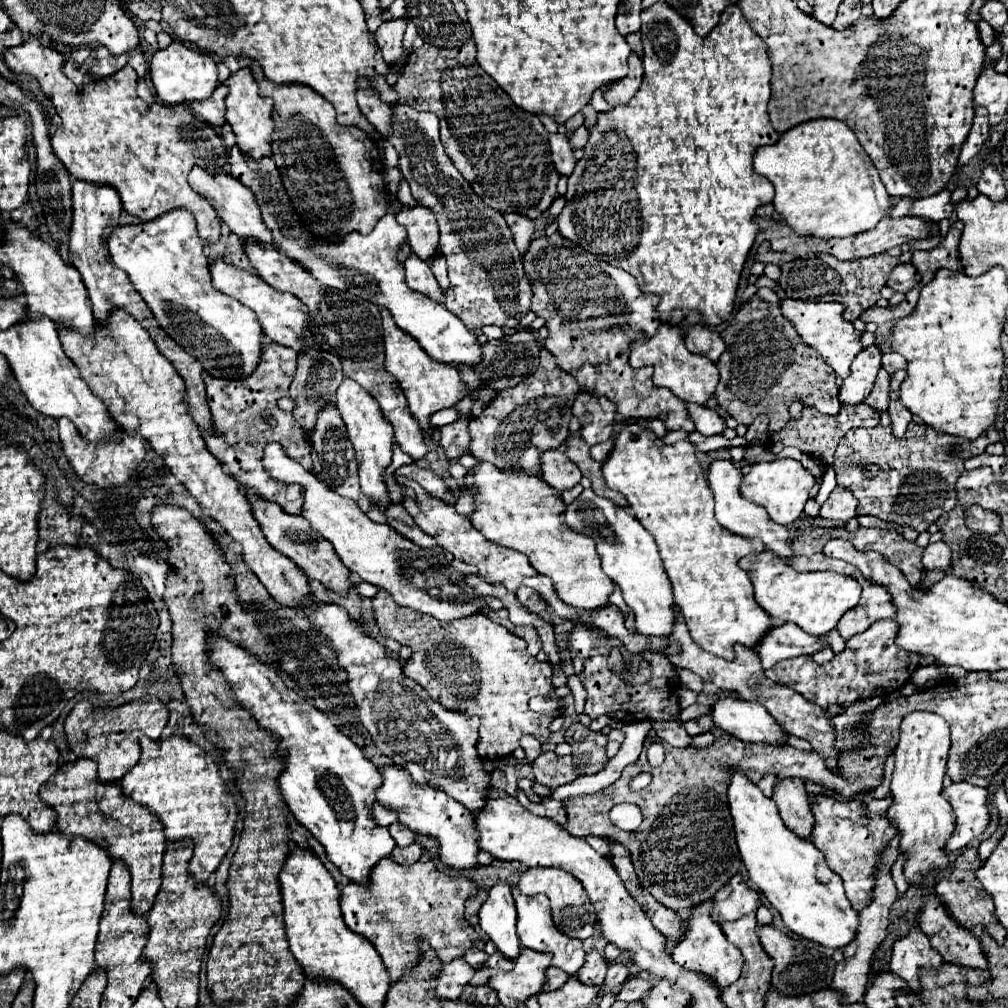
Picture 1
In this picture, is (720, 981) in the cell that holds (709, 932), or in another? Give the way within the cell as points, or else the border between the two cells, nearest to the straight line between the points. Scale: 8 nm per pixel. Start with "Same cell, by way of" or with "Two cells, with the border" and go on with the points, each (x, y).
Same cell, by way of (716, 940)

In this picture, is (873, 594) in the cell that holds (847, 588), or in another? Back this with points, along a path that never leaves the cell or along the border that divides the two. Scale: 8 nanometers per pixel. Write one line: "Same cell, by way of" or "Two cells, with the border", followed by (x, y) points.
Two cells, with the border (836, 629), (837, 623), (843, 618), (843, 615), (859, 604), (862, 594), (862, 585), (853, 576), (848, 576), (847, 573)

